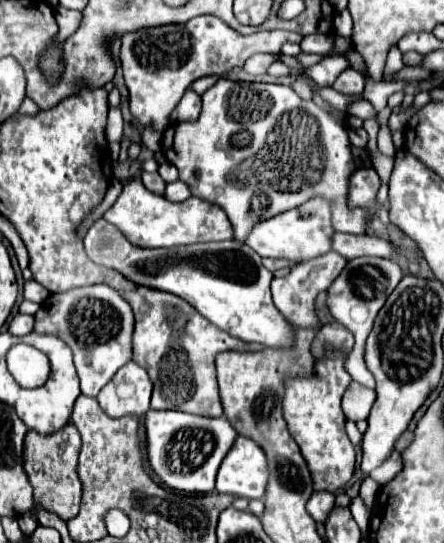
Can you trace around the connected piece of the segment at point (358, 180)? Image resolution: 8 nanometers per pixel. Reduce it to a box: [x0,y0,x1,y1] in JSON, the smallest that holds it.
[349,169,381,219]

